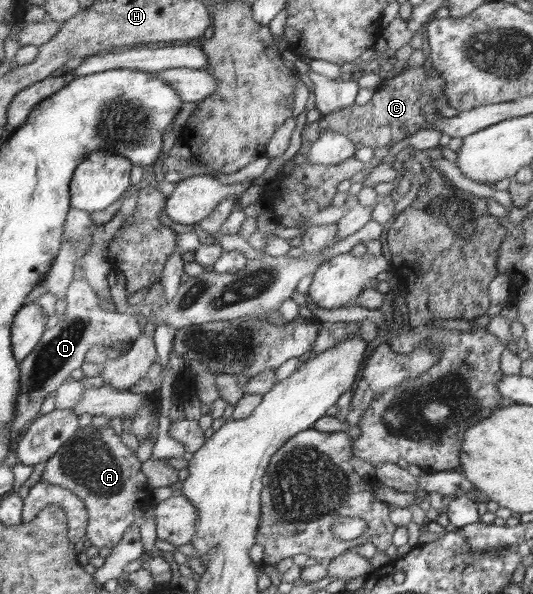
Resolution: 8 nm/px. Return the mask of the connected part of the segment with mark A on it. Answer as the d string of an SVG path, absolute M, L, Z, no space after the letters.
M110 427L79 429L46 463L41 480L61 486L78 494L89 512L85 540L98 548L114 548L132 524L140 522L153 503L148 479L141 471L136 452L126 445L125 437L118 437Z

